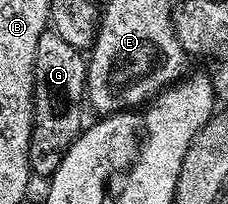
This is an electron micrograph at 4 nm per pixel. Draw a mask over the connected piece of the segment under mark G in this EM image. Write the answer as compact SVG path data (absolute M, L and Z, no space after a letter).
M47 31L40 35L40 43L36 43L36 59L34 60L34 126L30 140L30 171L35 178L49 179L53 177L54 172L60 167L64 155L70 150L72 143L84 128L82 105L84 109L87 64L87 58L80 50L72 47L72 43L60 39L58 33Z

